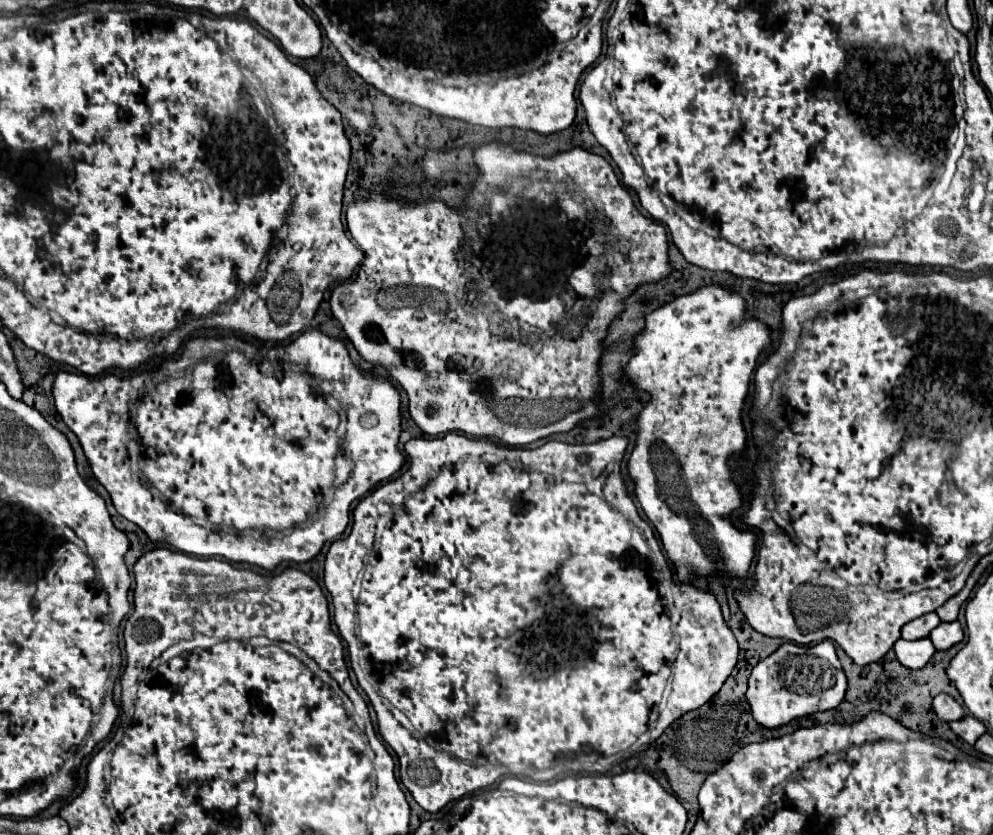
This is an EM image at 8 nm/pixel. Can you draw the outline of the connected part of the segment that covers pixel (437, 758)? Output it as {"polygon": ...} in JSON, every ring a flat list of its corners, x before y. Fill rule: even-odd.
{"polygon":[[453,432,447,434,445,438,435,438,435,440,413,438,413,440,409,440,409,442,405,444,405,454,407,454,407,458,409,458,409,468,407,468,407,472,401,474,401,478,389,480,387,484,383,484,383,486,379,486,375,492,371,492,367,498,363,498,363,500,357,504,357,508,353,510,353,530,351,530,351,534,349,534,347,538,339,538,339,540,335,540,335,542,331,544,331,548,329,548,329,552,327,552,327,560,325,560,325,586,327,586,329,594,333,596,333,606,335,606,335,608,333,608,333,610,335,610,333,618,335,618,337,626,339,626,339,634,341,634,343,640,349,644,349,658,351,658,353,670,355,670,355,674,357,674,359,686,367,692,367,696,369,696,369,700,371,700,371,704,373,704,373,708,375,708,375,712,377,712,379,732,381,732,383,740,395,750,395,754,397,754,397,758,399,758,401,780,403,780,405,788,411,792,411,796,415,798,415,802,417,802,421,808,425,808,425,810,429,810,429,812,439,812,447,802,457,800,457,798,461,798,461,796,465,796,465,794,477,792,479,788,485,788,485,786,493,784,497,778,505,776,507,772,511,772,511,774,519,772,519,768,525,768,525,781,523,782,531,782,531,784,533,784,533,782,539,782,539,784,555,782,555,780,561,780,561,778,567,778,567,776,605,774,613,765,619,764,623,760,623,750,627,750,627,748,631,746,631,753,629,755,624,755,625,760,631,757,632,754,647,749,655,738,659,738,659,736,665,732,665,728,667,728,671,722,675,722,675,720,677,720,679,716,683,716,685,712,697,710,699,706,703,706,705,702,709,702,711,696,715,696,715,694,719,692,719,688,723,686,723,682,727,680,727,676,729,676,731,670,735,668,737,656,739,656,739,644,737,644,733,632,727,628,727,624,725,624,725,620,723,620,723,616,721,616,721,608,719,608,715,596,701,592,700,589,690,583,674,583,673,580,671,580,671,572,669,572,667,560,665,560,661,546,658,543,651,526,649,526,647,522,641,520,641,516,637,514,637,508,635,508,633,500,627,496,625,486,623,486,623,478,621,478,621,472,619,472,619,464,621,464,621,458,623,458,623,454,625,454,625,448,627,448,627,440,625,440,625,438,617,438,617,436,607,438,607,440,599,440,599,442,595,442,595,444,579,444,579,446,565,444,565,442,547,442,547,444,543,444,543,446,539,446,539,448,533,448,533,450,529,450,529,448,507,446,500,442,492,441,489,438,468,438,463,434,453,434],[359,572,363,572,363,582,361,582,359,598,355,598,353,586,355,586,355,582,357,582],[361,648,371,656,373,670,379,672,379,676,377,676,377,678,379,678,379,688,375,688,373,684,369,684,365,672,363,672,361,666,359,666,359,652,361,652],[667,682,673,683,671,694,669,694,669,698,667,698,667,706,665,706,665,710,659,714,657,722,655,722,655,725,651,728,650,738,647,742,645,741,645,743,639,745,639,736,649,728,651,710,661,702,663,690,665,690,665,684,667,684],[389,706,399,708,399,710,411,720,413,728,421,734,421,738,415,738,407,728,403,728,403,726,395,720,395,716,391,714]]}

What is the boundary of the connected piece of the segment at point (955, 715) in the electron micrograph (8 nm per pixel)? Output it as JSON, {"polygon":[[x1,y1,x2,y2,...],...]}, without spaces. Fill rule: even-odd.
{"polygon":[[939,694,933,698,933,710,935,714,945,720,945,722,951,722,951,720,959,720,963,718,963,708,949,696,949,694]]}

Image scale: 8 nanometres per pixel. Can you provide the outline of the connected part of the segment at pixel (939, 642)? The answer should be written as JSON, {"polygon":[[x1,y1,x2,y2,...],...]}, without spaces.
{"polygon":[[941,622,931,634,929,634,933,646,937,650,947,650,953,644,963,640,963,630,959,626,959,622]]}

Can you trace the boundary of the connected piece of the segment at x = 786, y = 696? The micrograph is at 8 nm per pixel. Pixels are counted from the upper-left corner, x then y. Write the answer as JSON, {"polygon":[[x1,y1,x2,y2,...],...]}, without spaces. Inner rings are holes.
{"polygon":[[795,642,781,644,771,656,761,660,751,676,747,688,747,702,755,720,765,728,779,728,789,724,793,718,809,716,821,710,835,708,847,690,845,672,835,656,835,652,811,654,807,646,799,646],[791,648,799,648,799,654,793,654]]}

